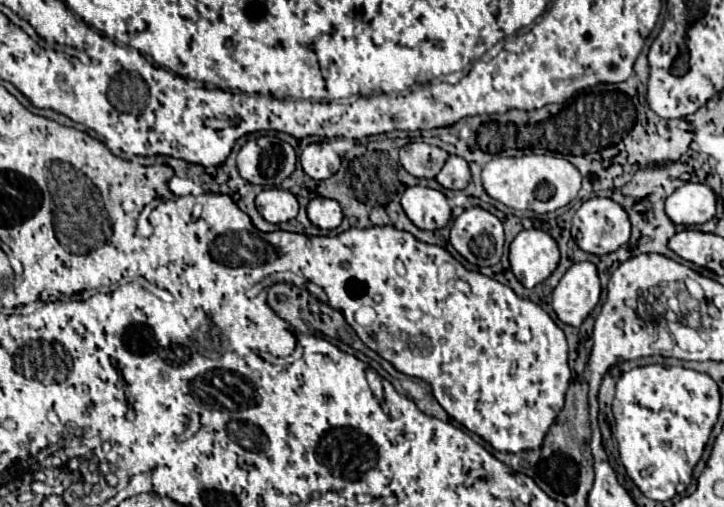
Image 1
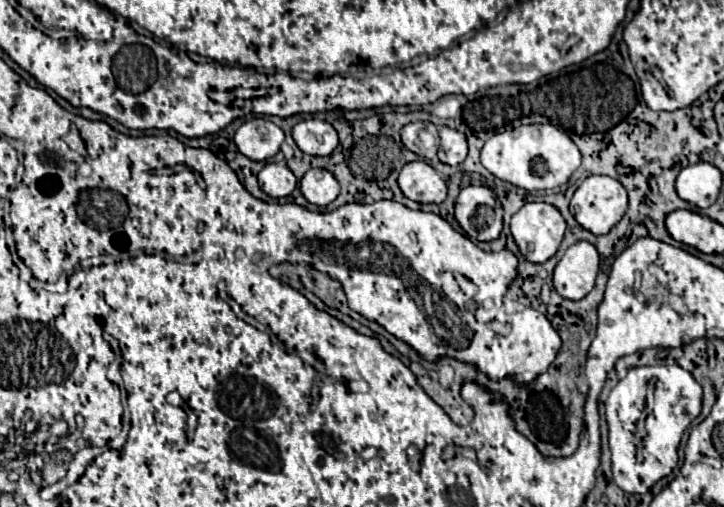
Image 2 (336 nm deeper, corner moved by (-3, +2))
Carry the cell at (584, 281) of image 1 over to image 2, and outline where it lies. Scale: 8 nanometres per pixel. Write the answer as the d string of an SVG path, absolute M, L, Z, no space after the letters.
M580 240L572 244L554 268L556 292L568 300L584 298L594 288L598 266L600 256L590 242Z

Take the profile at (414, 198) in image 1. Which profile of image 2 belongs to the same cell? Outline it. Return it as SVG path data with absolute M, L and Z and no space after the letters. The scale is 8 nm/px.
M422 160L408 162L400 170L398 184L404 196L422 204L432 204L432 202L440 204L446 198L446 182L430 164Z

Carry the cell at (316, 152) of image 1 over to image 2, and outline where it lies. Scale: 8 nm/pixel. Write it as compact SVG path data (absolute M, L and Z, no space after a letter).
M320 118L298 122L292 128L292 138L302 152L312 156L328 156L338 146L338 134L334 126Z

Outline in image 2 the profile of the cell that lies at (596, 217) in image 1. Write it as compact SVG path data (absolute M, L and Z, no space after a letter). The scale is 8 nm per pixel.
M588 176L570 200L570 212L592 234L606 234L628 208L626 188L610 176Z

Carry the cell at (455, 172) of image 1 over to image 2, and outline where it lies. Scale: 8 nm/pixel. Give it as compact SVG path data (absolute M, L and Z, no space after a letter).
M442 126L440 128L440 140L442 140L440 142L440 150L438 150L440 162L450 164L450 166L458 166L468 156L466 138L458 130Z

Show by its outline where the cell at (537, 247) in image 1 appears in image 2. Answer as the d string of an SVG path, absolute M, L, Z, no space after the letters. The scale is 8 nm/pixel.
M528 202L512 216L510 230L520 252L530 262L546 262L560 246L566 222L556 206Z

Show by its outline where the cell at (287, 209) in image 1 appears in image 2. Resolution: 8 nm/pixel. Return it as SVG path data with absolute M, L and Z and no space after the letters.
M268 162L258 174L260 188L272 198L284 198L296 188L296 176L286 164Z

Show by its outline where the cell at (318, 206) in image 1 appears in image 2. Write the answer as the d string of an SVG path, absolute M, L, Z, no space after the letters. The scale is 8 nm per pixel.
M310 168L300 180L300 190L308 202L328 206L340 194L340 184L332 172L324 168Z

